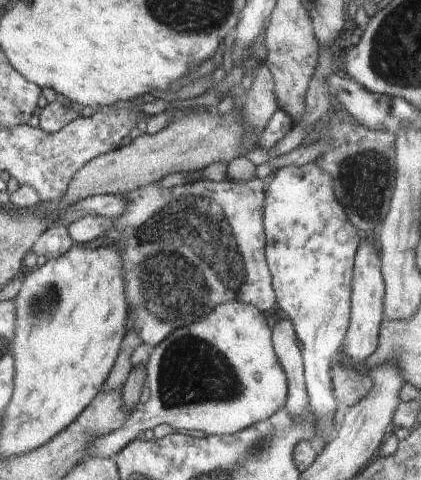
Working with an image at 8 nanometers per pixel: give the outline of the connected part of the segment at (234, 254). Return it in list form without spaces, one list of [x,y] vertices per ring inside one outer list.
[[[254,178],[248,182],[220,182],[197,180],[165,188],[160,183],[144,186],[122,194],[128,200],[128,208],[116,220],[100,216],[84,216],[68,226],[73,242],[92,242],[102,238],[103,244],[118,246],[124,272],[124,294],[132,304],[132,330],[149,348],[154,348],[184,326],[190,326],[224,304],[244,302],[256,306],[260,312],[270,310],[276,304],[270,267],[267,265],[267,238],[263,229],[266,213],[266,182],[269,179]]]

